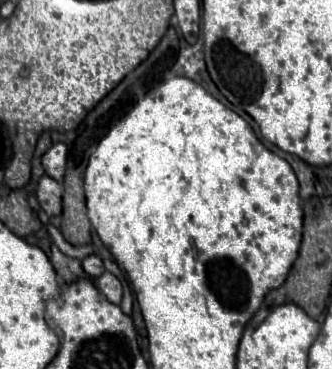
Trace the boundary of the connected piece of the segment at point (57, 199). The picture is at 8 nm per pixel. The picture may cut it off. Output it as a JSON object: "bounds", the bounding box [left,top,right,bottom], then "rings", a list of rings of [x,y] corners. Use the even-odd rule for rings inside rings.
{"bounds":[37,175,63,215],"rings":[[[47,175],[41,177],[39,187],[37,187],[37,199],[39,199],[41,209],[47,215],[61,213],[61,195],[63,195],[63,187],[55,179],[49,179]]]}

